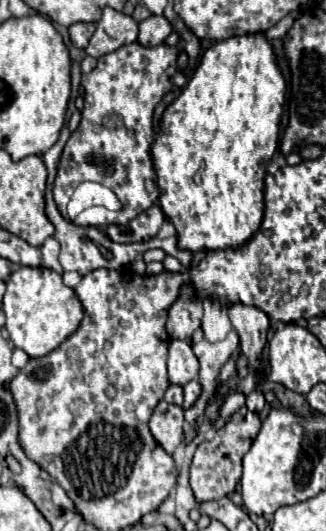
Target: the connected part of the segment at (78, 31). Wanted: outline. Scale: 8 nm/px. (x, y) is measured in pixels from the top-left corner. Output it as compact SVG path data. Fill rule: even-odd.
M74 23L68 31L70 31L70 41L76 45L76 47L86 47L92 33L94 33L94 23Z

